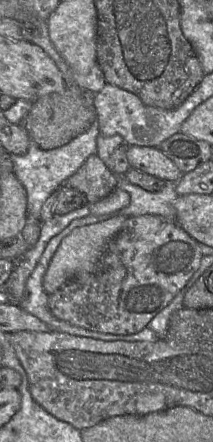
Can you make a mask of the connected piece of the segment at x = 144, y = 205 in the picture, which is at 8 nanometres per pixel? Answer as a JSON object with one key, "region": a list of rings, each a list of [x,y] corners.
{"region":[[[117,176],[117,188],[129,193],[130,203],[113,214],[127,218],[152,214],[176,221],[174,202],[179,195],[175,189],[175,182],[166,182],[162,190],[149,192],[130,183],[124,176]]]}

